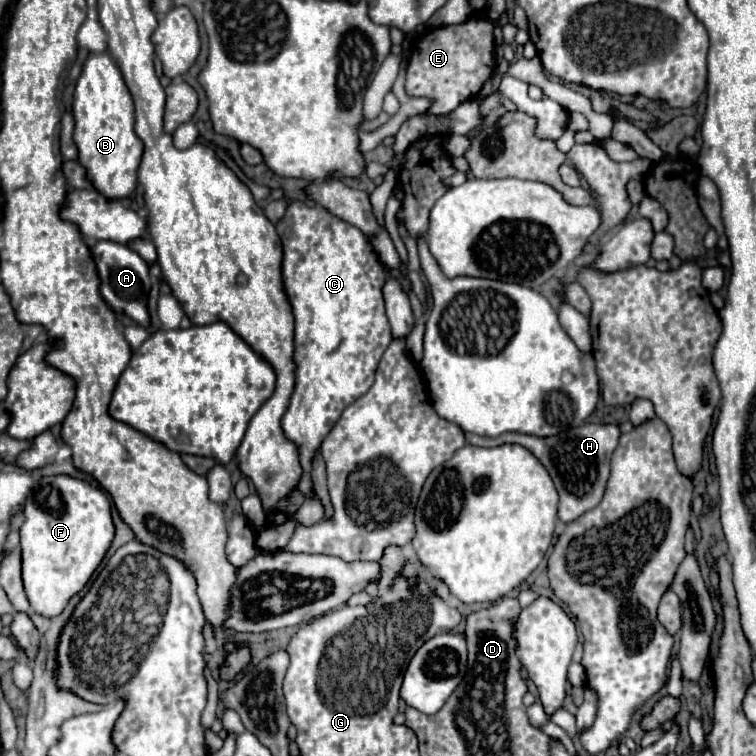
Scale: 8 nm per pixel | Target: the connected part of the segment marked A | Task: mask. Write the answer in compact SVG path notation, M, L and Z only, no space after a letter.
M91 242L91 252L97 262L103 298L117 312L123 312L135 324L147 328L151 324L151 316L149 316L149 308L147 308L151 278L149 278L149 266L145 264L145 260L135 250L131 250L127 246L119 246L117 242Z

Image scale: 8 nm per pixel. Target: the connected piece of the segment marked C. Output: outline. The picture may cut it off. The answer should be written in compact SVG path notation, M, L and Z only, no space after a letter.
M291 202L285 216L277 222L275 228L283 244L283 288L291 304L291 314L295 318L295 390L291 394L289 408L281 418L281 428L285 438L291 440L299 452L303 468L299 490L305 498L315 498L311 482L311 462L319 452L323 438L331 432L343 410L371 388L371 384L375 382L377 364L393 340L383 300L387 270L379 262L379 256L375 256L371 242L359 228L337 218L319 204L309 206L305 202Z

